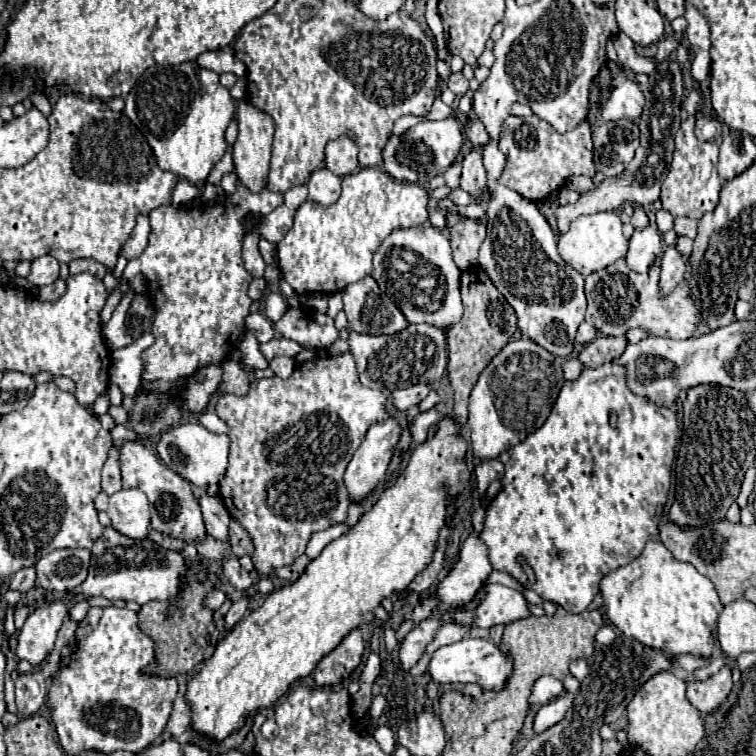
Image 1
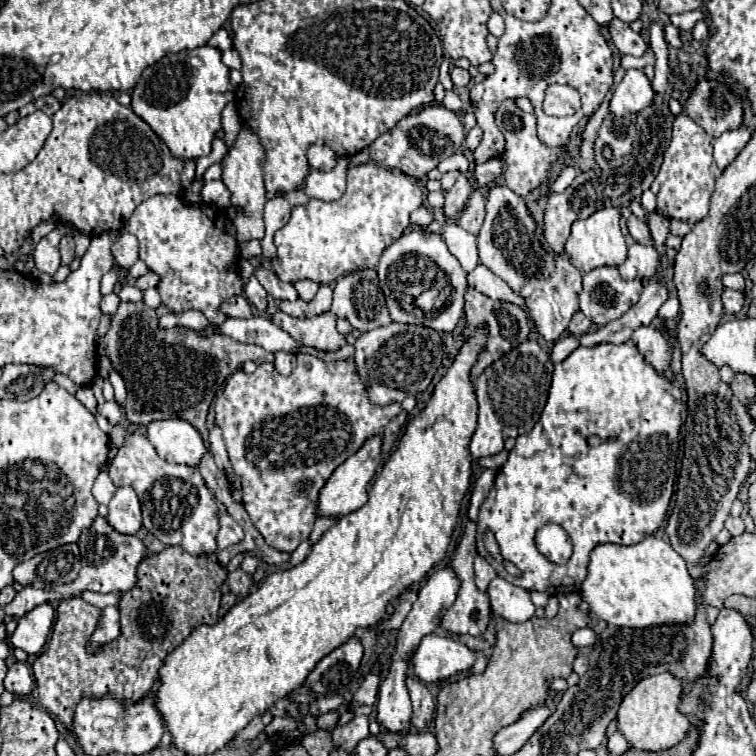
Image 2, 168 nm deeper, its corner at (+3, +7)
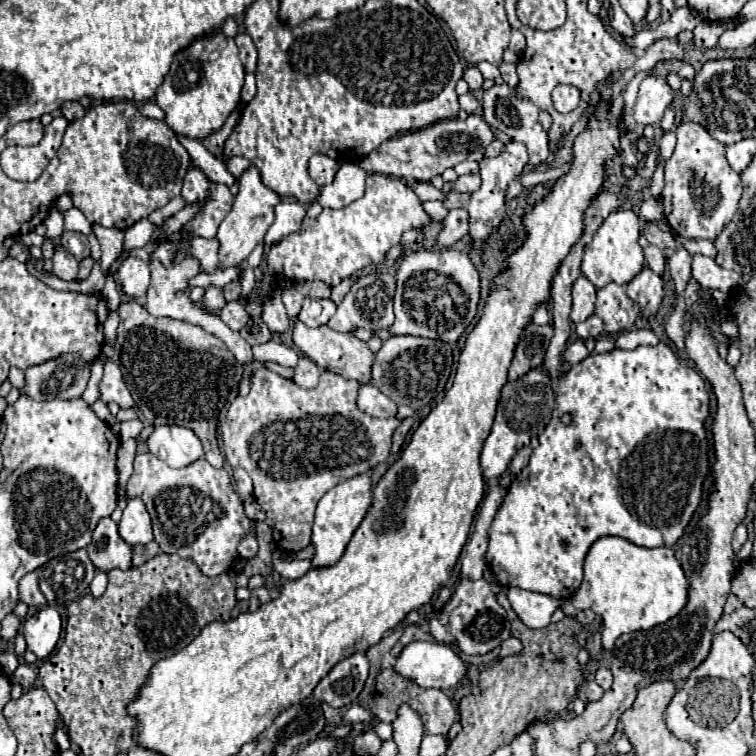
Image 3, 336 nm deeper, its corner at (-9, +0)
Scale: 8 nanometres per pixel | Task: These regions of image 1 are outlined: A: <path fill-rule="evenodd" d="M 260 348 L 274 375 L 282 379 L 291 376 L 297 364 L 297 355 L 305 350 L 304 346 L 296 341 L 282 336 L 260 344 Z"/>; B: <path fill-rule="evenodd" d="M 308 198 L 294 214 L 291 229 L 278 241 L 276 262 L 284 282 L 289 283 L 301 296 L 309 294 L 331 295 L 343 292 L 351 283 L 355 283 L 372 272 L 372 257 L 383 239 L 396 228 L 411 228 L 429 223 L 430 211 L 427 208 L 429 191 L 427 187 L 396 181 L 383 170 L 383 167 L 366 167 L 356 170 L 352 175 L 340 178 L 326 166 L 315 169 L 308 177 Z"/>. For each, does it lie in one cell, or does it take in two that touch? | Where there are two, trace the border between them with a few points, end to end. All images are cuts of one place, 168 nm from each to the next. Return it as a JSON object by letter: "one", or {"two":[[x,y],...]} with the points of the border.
{"A":{"two":[[295,358],[277,355],[270,362]]},"B":{"two":[[342,178],[339,196],[335,202],[326,205],[308,198]]}}

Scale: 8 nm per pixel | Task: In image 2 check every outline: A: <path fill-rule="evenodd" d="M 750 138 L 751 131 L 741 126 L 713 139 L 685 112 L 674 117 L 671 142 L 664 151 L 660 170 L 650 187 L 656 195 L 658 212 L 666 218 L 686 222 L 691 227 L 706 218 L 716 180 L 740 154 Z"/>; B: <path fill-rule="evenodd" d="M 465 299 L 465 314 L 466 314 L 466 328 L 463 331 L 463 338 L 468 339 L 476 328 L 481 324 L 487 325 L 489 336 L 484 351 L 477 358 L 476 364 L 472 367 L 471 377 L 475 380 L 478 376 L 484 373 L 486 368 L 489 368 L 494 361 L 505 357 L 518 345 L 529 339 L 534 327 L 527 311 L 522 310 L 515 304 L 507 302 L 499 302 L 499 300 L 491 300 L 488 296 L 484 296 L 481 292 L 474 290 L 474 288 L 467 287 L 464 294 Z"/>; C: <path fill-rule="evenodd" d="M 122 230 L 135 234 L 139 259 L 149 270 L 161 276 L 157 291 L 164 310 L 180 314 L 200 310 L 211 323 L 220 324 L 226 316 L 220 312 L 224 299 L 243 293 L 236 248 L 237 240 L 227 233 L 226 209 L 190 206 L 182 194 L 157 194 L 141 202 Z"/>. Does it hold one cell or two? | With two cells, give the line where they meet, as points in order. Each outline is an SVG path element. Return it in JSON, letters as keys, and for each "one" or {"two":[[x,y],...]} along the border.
{"A":{"two":[[713,139],[712,156],[714,162],[723,170]]},"B":"one","C":"one"}

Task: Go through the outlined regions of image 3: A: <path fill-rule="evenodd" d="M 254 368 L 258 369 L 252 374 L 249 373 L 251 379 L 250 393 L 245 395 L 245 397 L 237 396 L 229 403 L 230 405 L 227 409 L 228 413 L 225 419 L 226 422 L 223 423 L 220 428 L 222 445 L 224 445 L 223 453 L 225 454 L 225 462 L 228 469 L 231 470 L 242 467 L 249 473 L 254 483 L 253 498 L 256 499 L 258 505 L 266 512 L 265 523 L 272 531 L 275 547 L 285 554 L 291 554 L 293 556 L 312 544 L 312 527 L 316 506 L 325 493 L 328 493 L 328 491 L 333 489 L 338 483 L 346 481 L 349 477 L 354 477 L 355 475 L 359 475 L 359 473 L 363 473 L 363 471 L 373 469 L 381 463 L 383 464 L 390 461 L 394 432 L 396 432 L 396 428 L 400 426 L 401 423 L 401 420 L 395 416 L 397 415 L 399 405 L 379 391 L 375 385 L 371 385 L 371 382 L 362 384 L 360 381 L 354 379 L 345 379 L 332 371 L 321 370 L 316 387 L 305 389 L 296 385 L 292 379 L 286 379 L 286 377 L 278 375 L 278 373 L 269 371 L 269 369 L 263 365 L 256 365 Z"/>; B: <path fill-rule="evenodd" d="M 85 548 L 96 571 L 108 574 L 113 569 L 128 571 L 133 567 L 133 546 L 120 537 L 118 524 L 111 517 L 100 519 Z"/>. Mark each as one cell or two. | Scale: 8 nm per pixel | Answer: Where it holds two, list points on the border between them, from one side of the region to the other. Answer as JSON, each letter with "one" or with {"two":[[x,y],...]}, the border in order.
{"A":{"two":[[363,384],[357,393],[356,404],[372,416],[394,417]]},"B":"one"}

